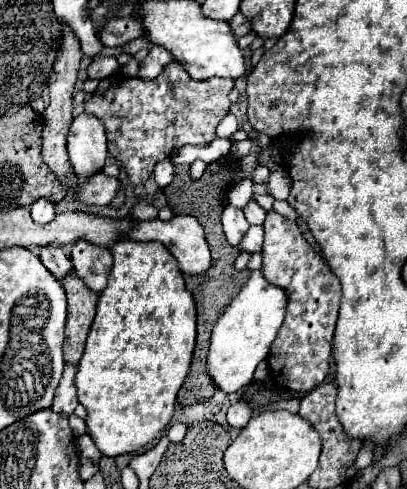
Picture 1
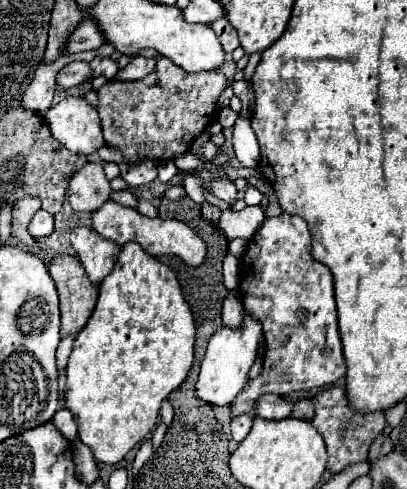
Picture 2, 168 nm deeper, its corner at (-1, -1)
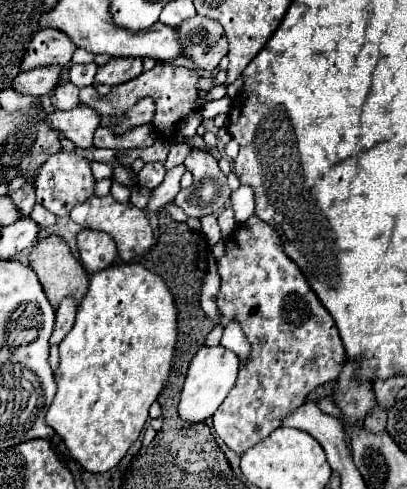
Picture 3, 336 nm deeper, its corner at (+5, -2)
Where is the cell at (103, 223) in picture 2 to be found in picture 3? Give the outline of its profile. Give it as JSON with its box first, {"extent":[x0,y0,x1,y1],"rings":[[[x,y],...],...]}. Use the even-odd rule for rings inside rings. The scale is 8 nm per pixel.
{"extent":[71,194,153,262],"rings":[[[111,194],[107,196],[91,196],[89,200],[77,204],[73,210],[71,210],[71,220],[77,222],[79,226],[83,228],[93,228],[93,230],[103,230],[107,234],[113,236],[115,244],[117,244],[117,250],[119,250],[119,256],[129,262],[135,254],[141,254],[145,252],[151,244],[153,244],[153,228],[149,224],[149,218],[145,214],[145,210],[139,210],[137,206],[133,206],[131,202],[117,202]]]}

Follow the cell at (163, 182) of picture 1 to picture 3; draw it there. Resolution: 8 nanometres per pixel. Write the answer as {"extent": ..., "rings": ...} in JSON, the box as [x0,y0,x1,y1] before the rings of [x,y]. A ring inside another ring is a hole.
{"extent":[139,162,165,190],"rings":[[[147,162],[143,170],[139,172],[139,184],[153,190],[157,188],[165,178],[165,166],[161,162]]]}

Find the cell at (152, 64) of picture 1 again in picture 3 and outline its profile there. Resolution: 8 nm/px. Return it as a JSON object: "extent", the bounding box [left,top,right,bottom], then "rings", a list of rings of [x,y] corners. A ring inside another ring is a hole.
{"extent":[93,58,143,86],"rings":[[[111,58],[105,66],[99,66],[93,86],[99,86],[99,84],[119,86],[123,82],[137,78],[141,72],[143,72],[141,58]]]}

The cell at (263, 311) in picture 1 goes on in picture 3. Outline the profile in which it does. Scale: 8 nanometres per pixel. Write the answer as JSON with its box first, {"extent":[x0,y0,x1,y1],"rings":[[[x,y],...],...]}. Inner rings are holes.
{"extent":[177,346,239,424],"rings":[[[223,346],[201,348],[189,364],[189,372],[187,372],[181,398],[179,398],[179,406],[177,406],[179,418],[187,424],[205,422],[207,418],[211,418],[221,406],[221,402],[225,400],[225,396],[229,394],[229,390],[233,388],[237,370],[239,370],[239,356],[235,352],[225,350]]]}

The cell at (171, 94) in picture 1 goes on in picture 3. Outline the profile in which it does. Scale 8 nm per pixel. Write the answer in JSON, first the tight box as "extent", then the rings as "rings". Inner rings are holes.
{"extent":[79,62,199,136],"rings":[[[161,62],[153,70],[143,72],[137,78],[133,78],[133,80],[129,80],[129,82],[113,88],[109,96],[97,96],[97,90],[93,86],[85,86],[79,92],[79,102],[87,104],[87,106],[91,106],[95,110],[99,110],[99,114],[101,114],[101,126],[115,128],[115,124],[119,122],[119,118],[125,114],[125,110],[129,110],[141,98],[151,96],[155,100],[155,104],[157,104],[153,126],[159,128],[161,132],[165,132],[167,136],[171,136],[173,130],[175,130],[175,124],[181,118],[185,118],[187,114],[193,112],[191,106],[193,106],[195,98],[199,96],[199,92],[197,92],[197,80],[199,80],[197,72],[193,72],[189,68],[181,68],[181,66],[171,66],[169,62]]]}

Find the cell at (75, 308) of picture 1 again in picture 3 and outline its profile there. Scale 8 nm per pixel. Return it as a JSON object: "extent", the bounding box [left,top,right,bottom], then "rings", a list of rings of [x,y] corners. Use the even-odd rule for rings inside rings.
{"extent":[29,236,89,308],"rings":[[[47,236],[43,240],[39,240],[31,252],[29,252],[29,266],[31,270],[37,274],[45,296],[49,298],[49,302],[53,304],[53,308],[57,308],[57,304],[65,298],[65,296],[73,296],[79,298],[77,302],[81,302],[81,298],[87,294],[87,286],[89,286],[89,274],[85,272],[85,268],[81,266],[81,262],[71,254],[69,246],[65,240],[61,240],[59,236]]]}

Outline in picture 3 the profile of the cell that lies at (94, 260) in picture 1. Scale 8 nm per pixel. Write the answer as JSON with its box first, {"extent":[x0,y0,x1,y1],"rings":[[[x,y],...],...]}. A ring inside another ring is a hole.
{"extent":[77,228,117,274],"rings":[[[83,228],[77,234],[77,246],[79,246],[81,262],[89,274],[95,274],[111,266],[113,260],[117,258],[117,248],[113,238],[109,238],[109,234],[101,230]]]}

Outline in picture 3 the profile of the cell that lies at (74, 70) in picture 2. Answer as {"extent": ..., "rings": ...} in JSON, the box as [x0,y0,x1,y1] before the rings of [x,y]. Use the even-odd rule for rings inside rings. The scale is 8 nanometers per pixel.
{"extent":[11,66,61,96],"rings":[[[41,66],[33,68],[29,72],[19,72],[15,80],[11,82],[11,88],[19,94],[27,96],[45,96],[53,92],[53,86],[57,86],[57,80],[61,76],[61,66]]]}

